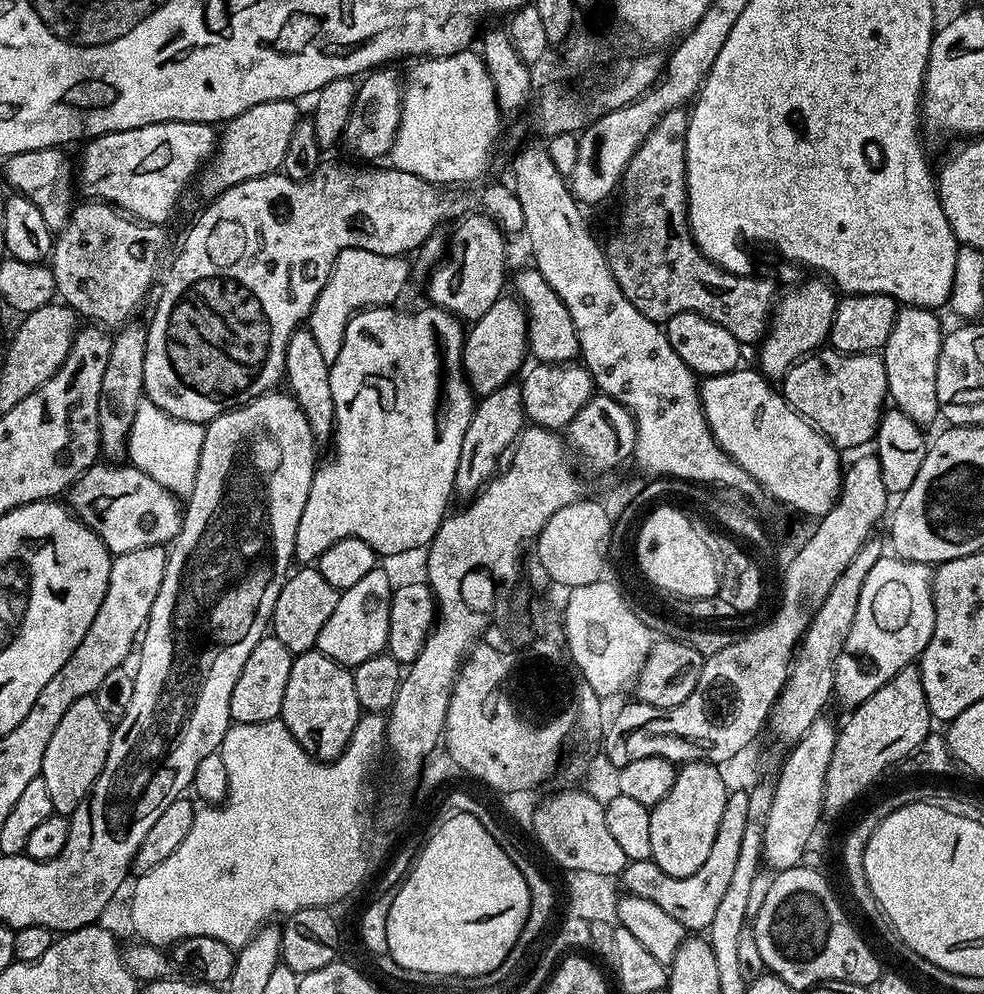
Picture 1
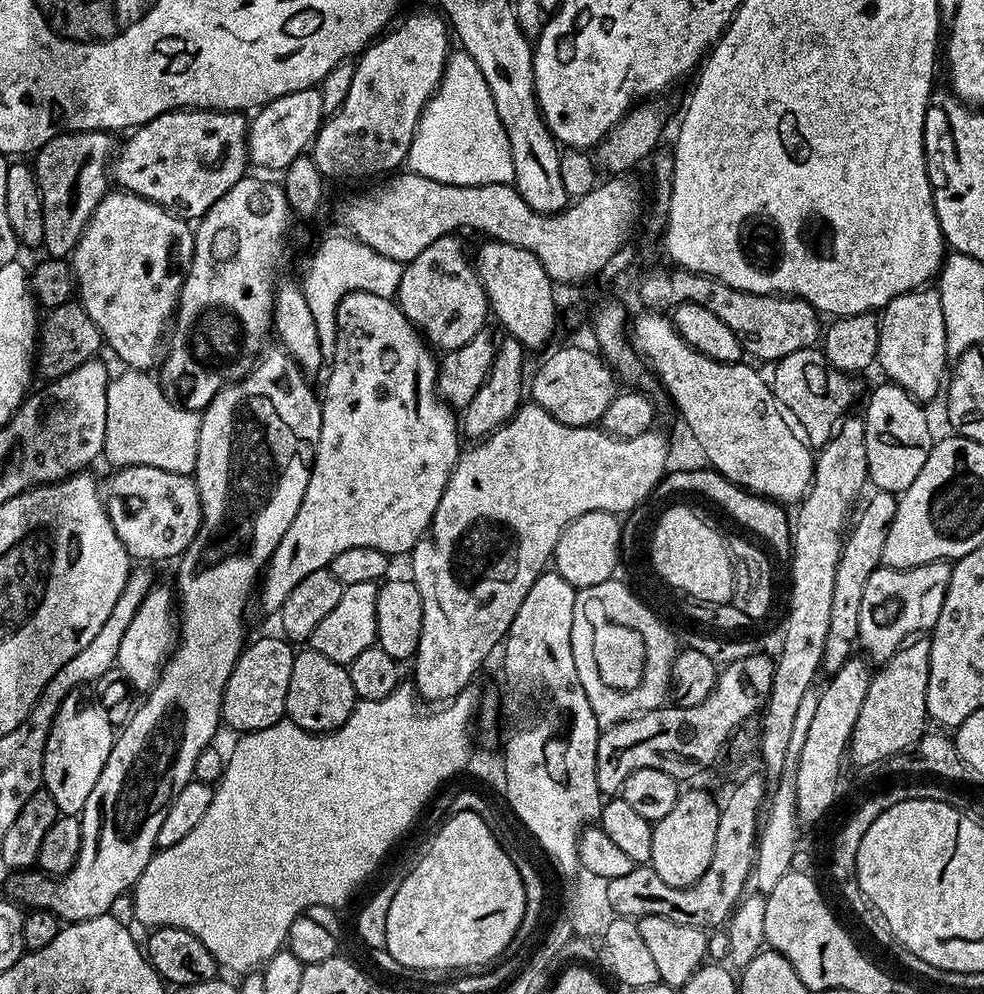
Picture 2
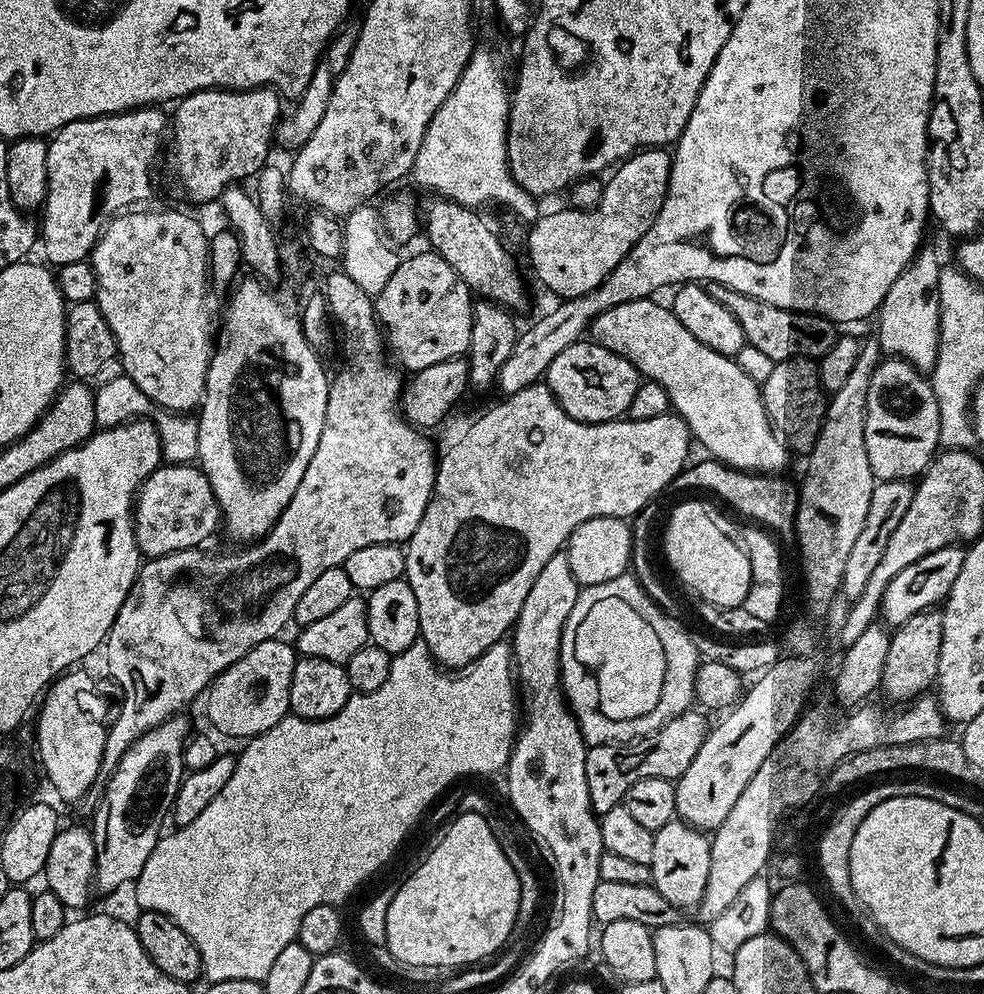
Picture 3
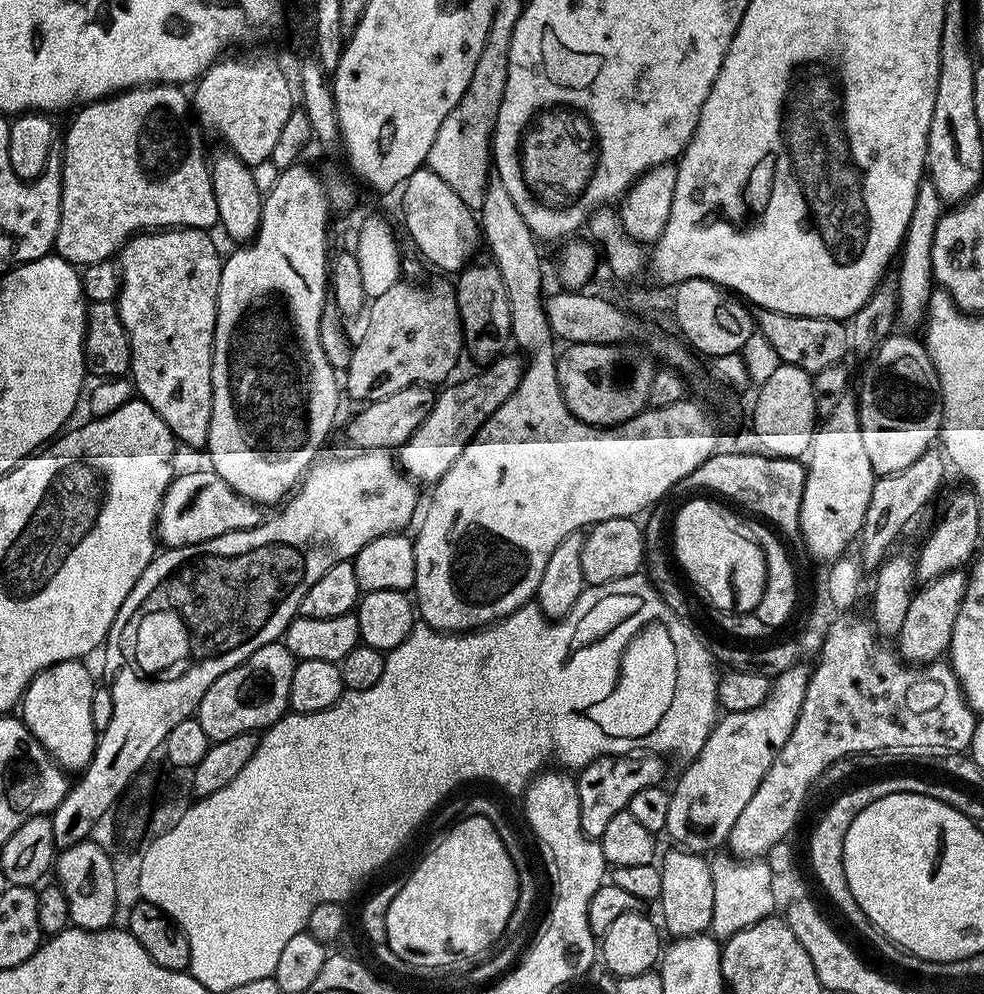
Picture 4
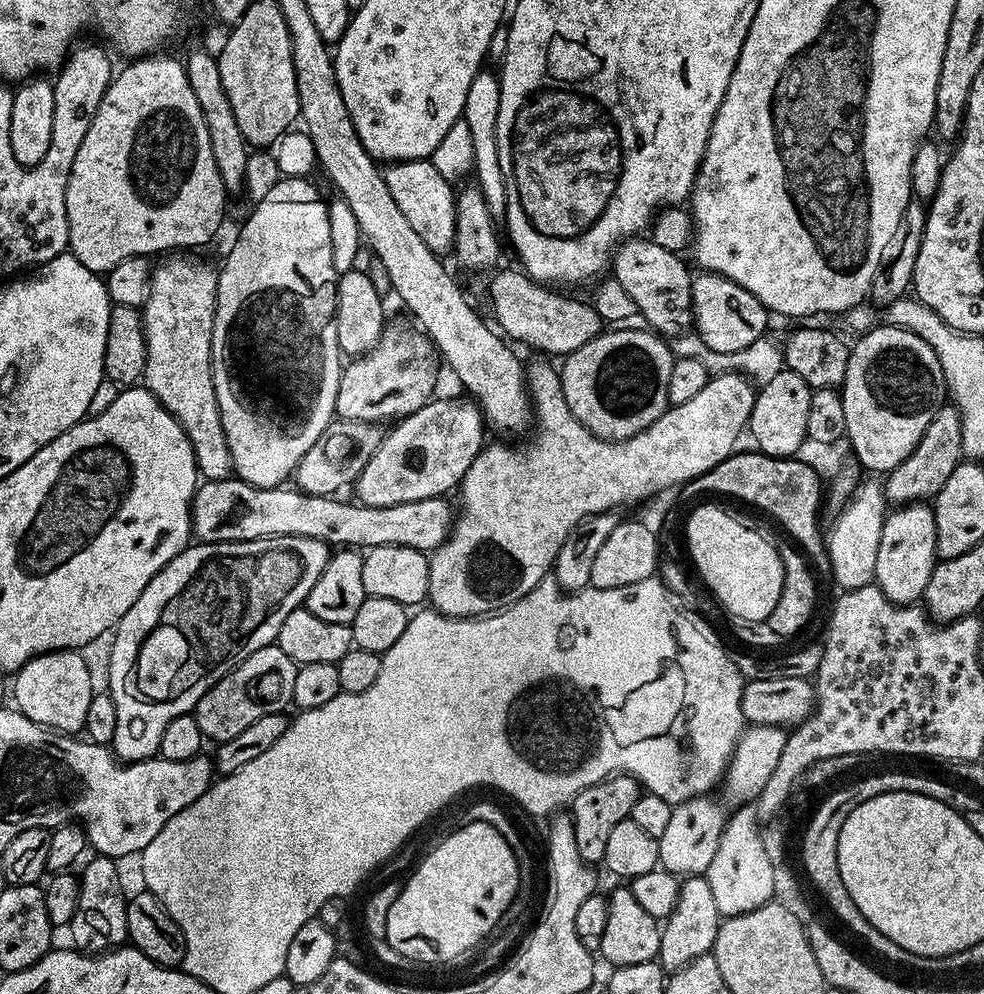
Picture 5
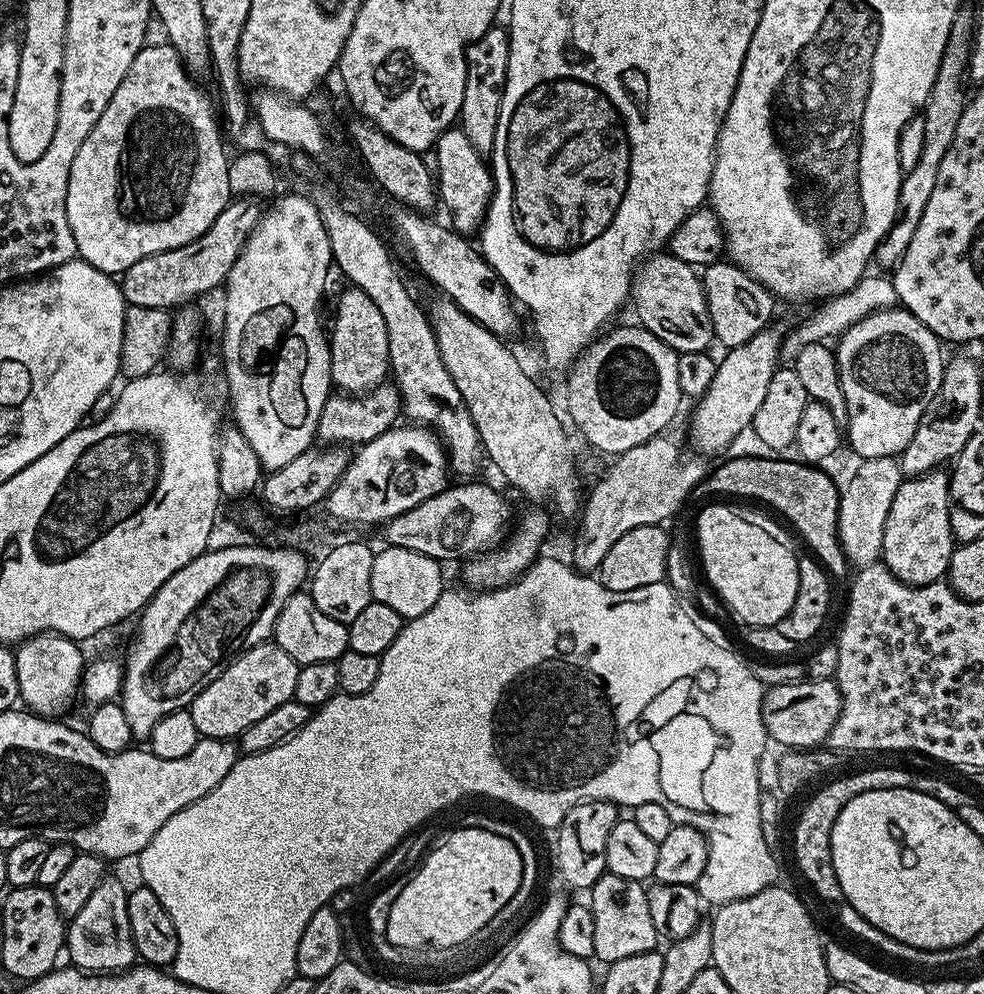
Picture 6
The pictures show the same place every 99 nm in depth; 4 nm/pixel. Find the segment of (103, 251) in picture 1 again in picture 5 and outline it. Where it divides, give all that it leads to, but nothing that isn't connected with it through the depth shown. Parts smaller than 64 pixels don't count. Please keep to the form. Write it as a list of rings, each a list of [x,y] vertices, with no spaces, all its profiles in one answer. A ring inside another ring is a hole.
[[[168,254],[163,257],[160,265],[153,267],[150,272],[148,282],[148,296],[142,305],[142,315],[144,318],[144,337],[146,338],[146,366],[142,377],[143,387],[149,392],[153,392],[158,398],[158,402],[173,416],[182,427],[186,438],[190,438],[192,449],[196,455],[196,466],[199,475],[204,480],[226,480],[233,475],[232,459],[230,450],[226,446],[226,430],[222,428],[222,418],[218,410],[218,398],[214,394],[214,382],[212,381],[212,327],[214,326],[214,314],[216,313],[216,277],[218,275],[215,267],[211,268],[204,260],[199,260],[196,254]]]

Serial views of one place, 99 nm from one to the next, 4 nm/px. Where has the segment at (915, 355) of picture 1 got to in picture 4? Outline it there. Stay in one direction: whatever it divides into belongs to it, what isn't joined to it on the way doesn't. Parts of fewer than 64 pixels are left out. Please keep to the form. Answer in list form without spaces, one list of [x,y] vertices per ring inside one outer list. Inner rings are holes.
[[[930,178],[921,180],[918,194],[914,194],[914,211],[910,213],[910,226],[906,226],[904,243],[898,254],[898,260],[901,260],[900,272],[895,275],[898,282],[897,313],[901,325],[919,325],[927,313],[930,294],[934,290],[932,279],[934,233],[938,231],[938,222],[945,211],[944,199],[940,197],[938,190],[934,190],[934,182]]]

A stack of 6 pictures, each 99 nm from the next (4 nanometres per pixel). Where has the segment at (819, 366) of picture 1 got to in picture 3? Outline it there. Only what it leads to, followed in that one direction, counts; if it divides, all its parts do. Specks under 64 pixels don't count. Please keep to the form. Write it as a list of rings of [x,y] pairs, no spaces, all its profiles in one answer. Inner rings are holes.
[[[793,358],[773,363],[769,368],[772,369],[768,377],[762,380],[762,395],[768,419],[783,433],[795,451],[797,448],[801,454],[807,454],[816,444],[816,435],[820,433],[820,425],[824,422],[826,407],[826,393],[820,384],[817,361]]]

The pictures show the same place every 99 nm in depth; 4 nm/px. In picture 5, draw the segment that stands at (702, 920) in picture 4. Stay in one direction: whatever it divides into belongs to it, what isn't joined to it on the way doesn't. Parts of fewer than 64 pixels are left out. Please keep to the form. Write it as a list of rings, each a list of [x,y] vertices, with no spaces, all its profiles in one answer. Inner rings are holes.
[[[689,876],[681,883],[678,902],[660,930],[660,955],[658,963],[665,973],[671,974],[684,968],[694,958],[707,956],[714,946],[722,917],[714,902],[710,882],[704,876]]]

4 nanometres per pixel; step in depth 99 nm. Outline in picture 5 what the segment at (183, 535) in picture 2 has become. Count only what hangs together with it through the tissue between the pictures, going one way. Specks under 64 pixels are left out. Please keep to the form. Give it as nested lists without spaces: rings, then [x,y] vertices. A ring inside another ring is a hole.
[[[239,478],[204,480],[192,497],[192,531],[197,541],[213,544],[267,536],[305,536],[344,550],[410,546],[431,554],[452,530],[454,508],[447,504],[444,496],[390,506],[347,504],[340,499],[336,496],[311,496],[292,486],[255,488]]]

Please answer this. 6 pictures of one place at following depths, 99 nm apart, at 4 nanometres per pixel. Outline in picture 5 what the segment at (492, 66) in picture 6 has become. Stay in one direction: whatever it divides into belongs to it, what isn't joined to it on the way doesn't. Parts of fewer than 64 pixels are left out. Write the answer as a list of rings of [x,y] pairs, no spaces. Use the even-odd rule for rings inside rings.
[[[481,70],[470,90],[466,93],[466,106],[462,119],[470,126],[470,136],[474,142],[474,178],[486,198],[486,210],[490,210],[493,221],[503,221],[506,214],[506,178],[502,174],[502,162],[498,162],[498,106],[500,105],[500,77],[495,71]]]

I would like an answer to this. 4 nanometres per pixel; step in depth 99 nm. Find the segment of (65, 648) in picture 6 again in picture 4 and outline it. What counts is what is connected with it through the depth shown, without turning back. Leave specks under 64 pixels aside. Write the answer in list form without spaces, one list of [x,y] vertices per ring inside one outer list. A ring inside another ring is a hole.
[[[67,660],[42,670],[30,682],[22,701],[22,719],[30,734],[38,738],[61,768],[72,774],[87,768],[98,739],[94,718],[90,715],[98,684],[92,681],[92,672],[86,665],[84,660]]]

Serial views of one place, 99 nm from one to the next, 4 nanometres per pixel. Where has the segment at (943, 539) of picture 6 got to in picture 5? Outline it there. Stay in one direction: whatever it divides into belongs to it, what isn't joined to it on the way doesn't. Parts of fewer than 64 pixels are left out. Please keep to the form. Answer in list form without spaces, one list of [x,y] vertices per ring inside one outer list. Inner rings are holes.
[[[917,502],[905,504],[889,511],[884,517],[881,542],[878,545],[878,558],[875,563],[874,583],[880,587],[882,594],[895,604],[916,604],[923,601],[924,591],[930,582],[930,574],[934,574],[938,563],[936,555],[936,523],[931,507],[927,503]]]

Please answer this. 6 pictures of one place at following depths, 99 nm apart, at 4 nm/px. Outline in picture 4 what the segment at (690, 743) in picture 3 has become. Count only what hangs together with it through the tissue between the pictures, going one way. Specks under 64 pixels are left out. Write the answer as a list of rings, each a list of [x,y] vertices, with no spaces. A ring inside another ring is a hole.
[[[629,754],[627,756],[603,756],[593,764],[587,764],[586,767],[579,769],[575,782],[578,790],[578,810],[582,814],[582,830],[585,834],[591,840],[599,840],[601,834],[606,830],[607,824],[610,823],[610,818],[614,818],[614,814],[625,811],[630,798],[634,798],[634,794],[638,794],[638,790],[663,785],[665,783],[663,763],[665,764],[665,761],[656,754]]]

